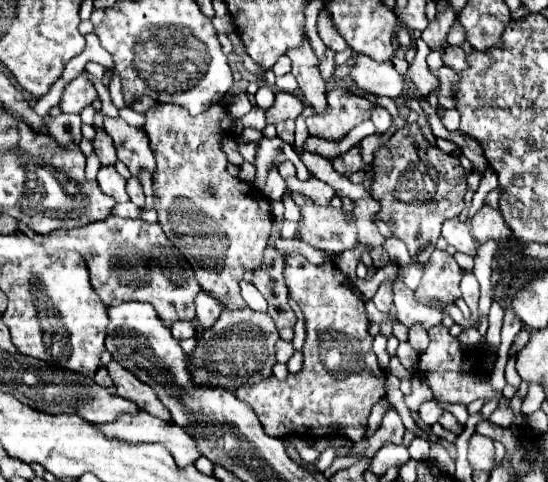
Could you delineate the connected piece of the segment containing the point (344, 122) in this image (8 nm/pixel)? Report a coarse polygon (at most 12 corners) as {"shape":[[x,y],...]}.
{"shape":[[326,94],[324,116],[306,120],[312,136],[340,140],[358,122],[358,98]]}

